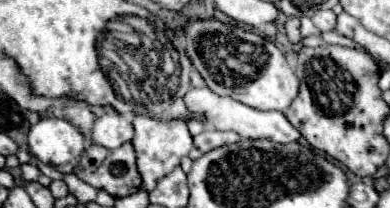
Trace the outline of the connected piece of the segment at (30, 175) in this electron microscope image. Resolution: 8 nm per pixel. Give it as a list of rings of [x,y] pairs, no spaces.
[[[21,164],[21,170],[23,170],[23,178],[25,178],[27,182],[41,182],[43,186],[49,186],[49,184],[51,184],[51,178],[43,176],[43,174],[39,172],[39,168],[35,168],[35,166],[31,166],[31,164]]]

